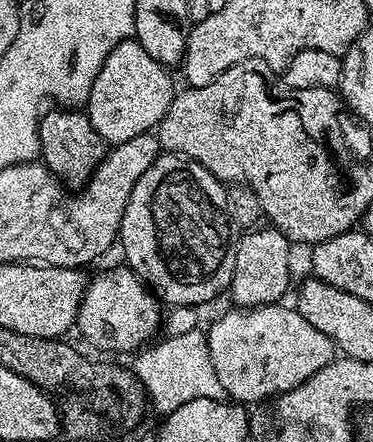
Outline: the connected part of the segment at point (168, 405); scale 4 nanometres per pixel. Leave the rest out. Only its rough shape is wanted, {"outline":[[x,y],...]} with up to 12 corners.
{"outline":[[204,330],[165,337],[131,363],[162,416],[226,398]]}

